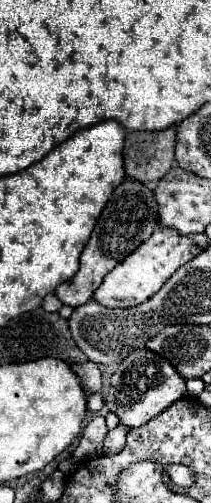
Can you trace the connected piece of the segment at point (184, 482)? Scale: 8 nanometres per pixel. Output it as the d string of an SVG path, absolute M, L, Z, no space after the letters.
M173 464L165 468L171 481L179 487L191 487L195 482L194 474L185 465Z

